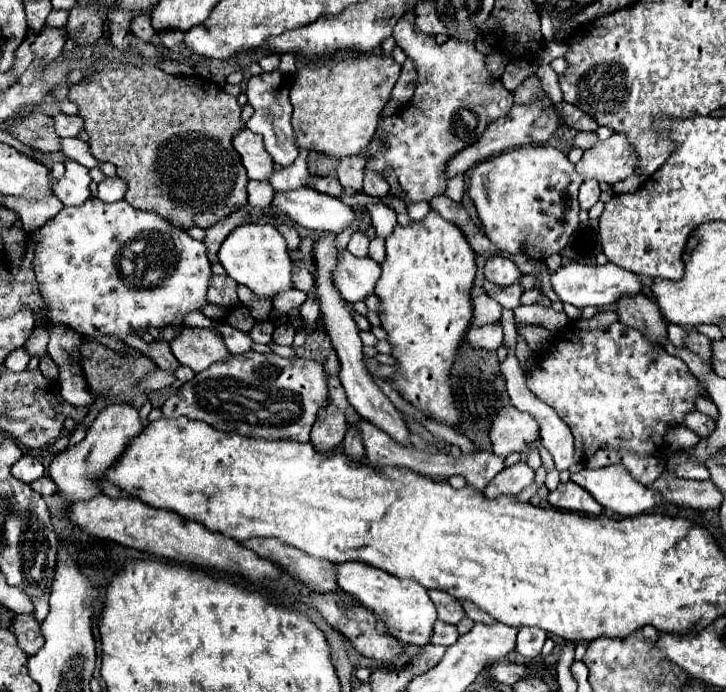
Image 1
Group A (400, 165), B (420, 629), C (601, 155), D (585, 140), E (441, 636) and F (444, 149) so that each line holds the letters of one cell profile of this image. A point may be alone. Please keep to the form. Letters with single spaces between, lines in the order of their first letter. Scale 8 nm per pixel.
A F
B
C
D
E

